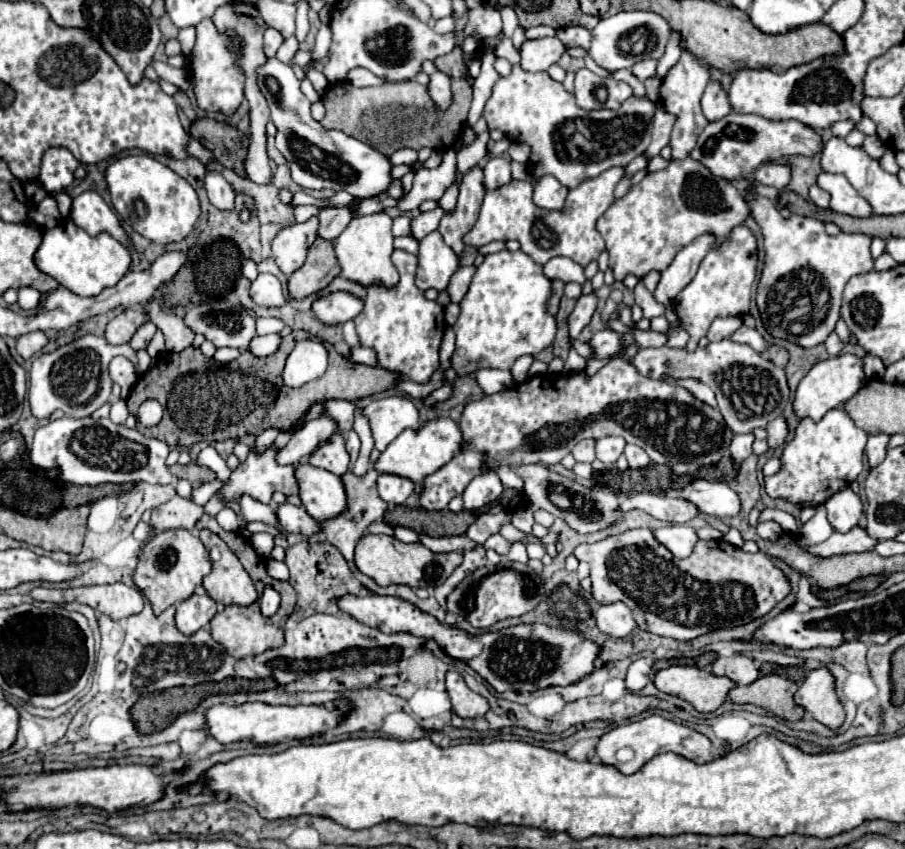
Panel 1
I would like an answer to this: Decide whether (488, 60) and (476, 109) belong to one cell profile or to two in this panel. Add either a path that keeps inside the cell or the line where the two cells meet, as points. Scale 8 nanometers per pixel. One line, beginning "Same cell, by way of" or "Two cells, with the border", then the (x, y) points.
Same cell, by way of (484, 85)

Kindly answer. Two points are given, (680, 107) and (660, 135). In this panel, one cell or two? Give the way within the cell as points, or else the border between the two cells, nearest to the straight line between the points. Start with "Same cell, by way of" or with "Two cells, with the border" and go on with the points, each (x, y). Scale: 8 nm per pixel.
Two cells, with the border (659, 103), (663, 106), (663, 109), (667, 111), (667, 113), (671, 113), (671, 115), (675, 116), (675, 124), (670, 136), (669, 144)

